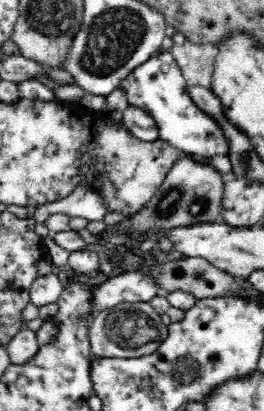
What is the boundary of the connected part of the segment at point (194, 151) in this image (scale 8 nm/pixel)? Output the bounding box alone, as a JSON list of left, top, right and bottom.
[119,50,229,163]

